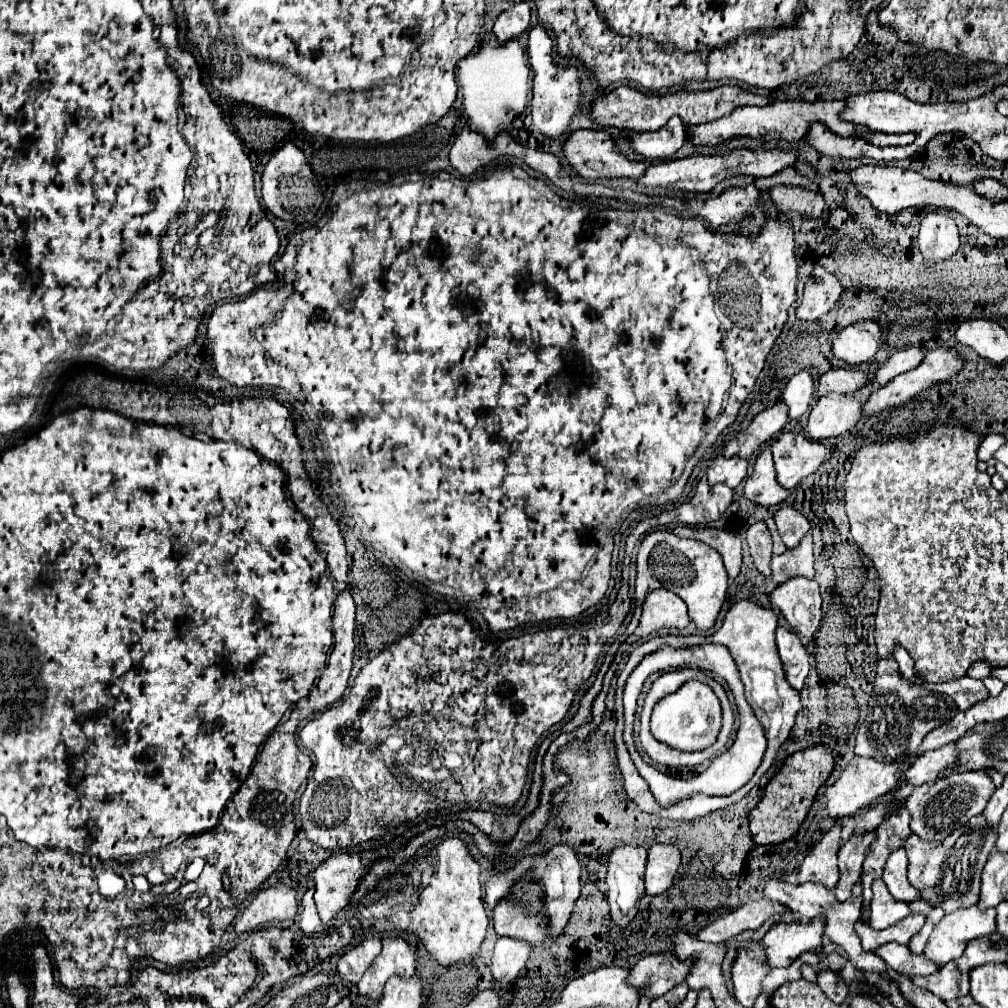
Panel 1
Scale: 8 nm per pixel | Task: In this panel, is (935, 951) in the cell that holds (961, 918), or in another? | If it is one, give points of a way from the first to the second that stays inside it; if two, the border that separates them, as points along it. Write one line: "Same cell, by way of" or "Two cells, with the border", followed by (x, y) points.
Same cell, by way of (945, 942), (936, 951)

